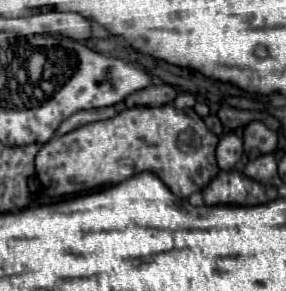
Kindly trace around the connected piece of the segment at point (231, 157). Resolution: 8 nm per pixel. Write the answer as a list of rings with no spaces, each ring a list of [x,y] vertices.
[[[234,132],[224,135],[216,147],[216,161],[222,171],[230,171],[236,161],[242,157],[242,139],[236,137]]]

